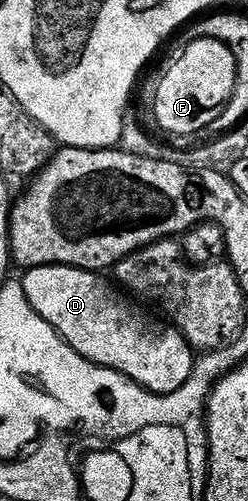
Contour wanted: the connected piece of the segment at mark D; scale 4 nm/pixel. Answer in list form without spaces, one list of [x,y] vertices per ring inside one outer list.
[[[44,264],[42,268],[31,268],[24,273],[23,291],[27,302],[47,323],[69,343],[81,357],[98,364],[101,368],[110,368],[121,372],[139,385],[153,393],[154,397],[166,397],[172,392],[178,392],[188,382],[195,371],[193,365],[194,349],[190,348],[188,340],[169,326],[166,332],[161,332],[157,340],[145,340],[145,328],[133,316],[125,316],[125,308],[116,304],[107,293],[101,289],[101,280],[96,271],[83,268],[73,268],[67,264]]]

